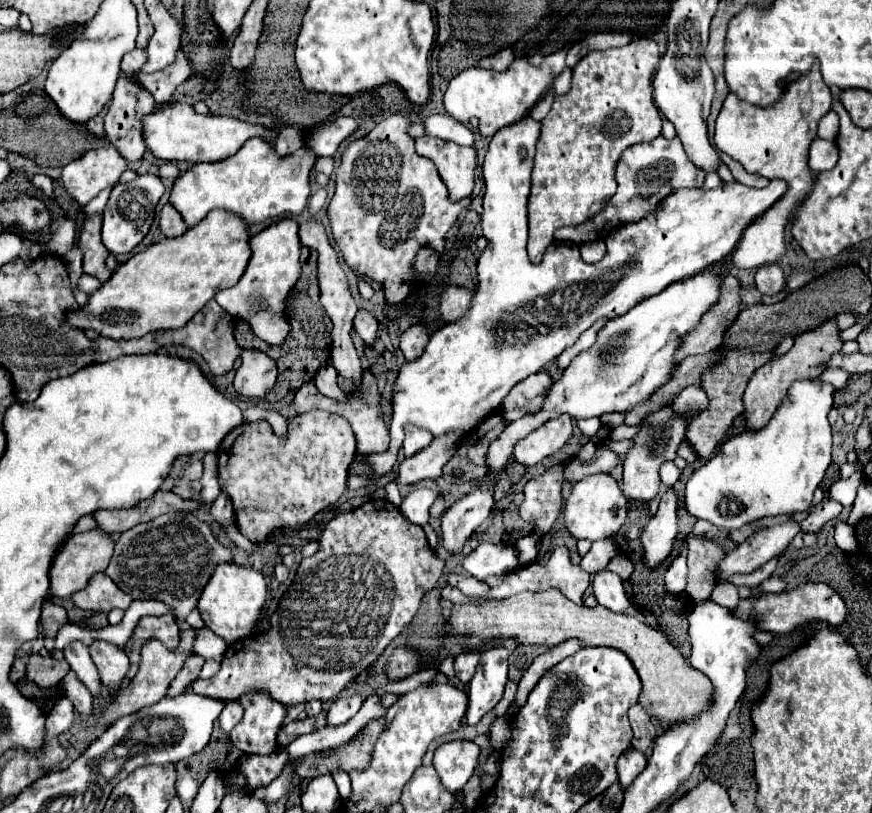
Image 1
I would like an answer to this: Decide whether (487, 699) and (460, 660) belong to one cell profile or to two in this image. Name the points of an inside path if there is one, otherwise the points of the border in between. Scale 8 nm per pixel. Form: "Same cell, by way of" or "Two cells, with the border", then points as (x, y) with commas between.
Two cells, with the border (468, 684), (471, 682), (471, 679), (473, 678), (473, 675), (476, 673), (477, 667), (479, 666), (480, 654)

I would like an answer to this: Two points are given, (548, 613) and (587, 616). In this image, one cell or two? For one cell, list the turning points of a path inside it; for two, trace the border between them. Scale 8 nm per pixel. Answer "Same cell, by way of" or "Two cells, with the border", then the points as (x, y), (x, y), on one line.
Same cell, by way of (566, 612)

